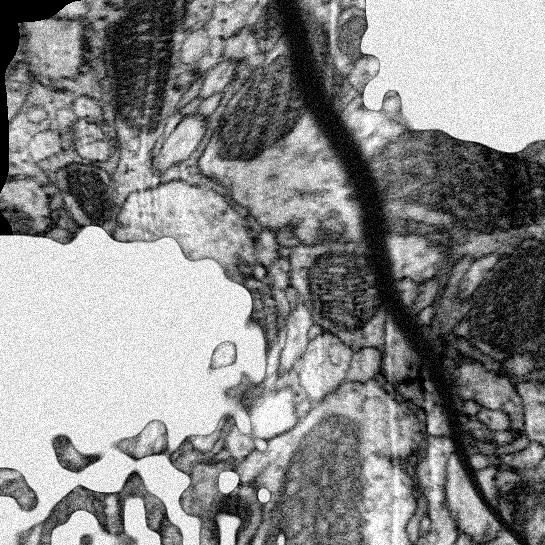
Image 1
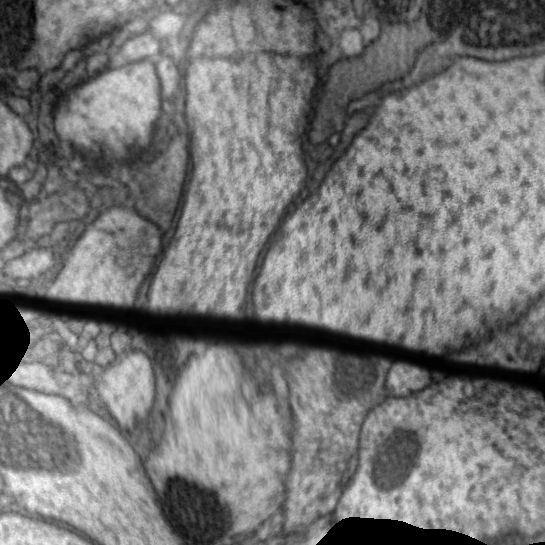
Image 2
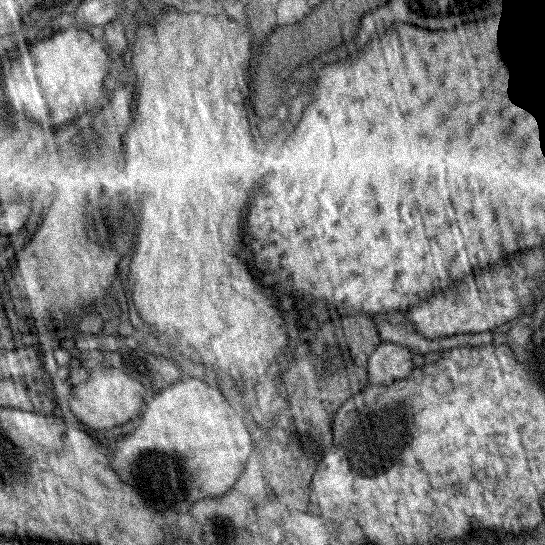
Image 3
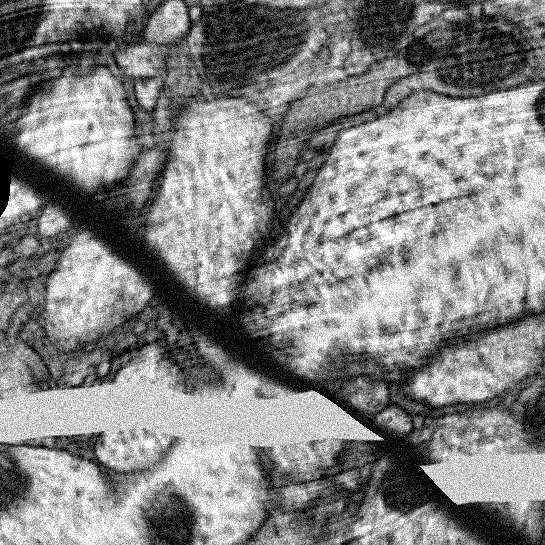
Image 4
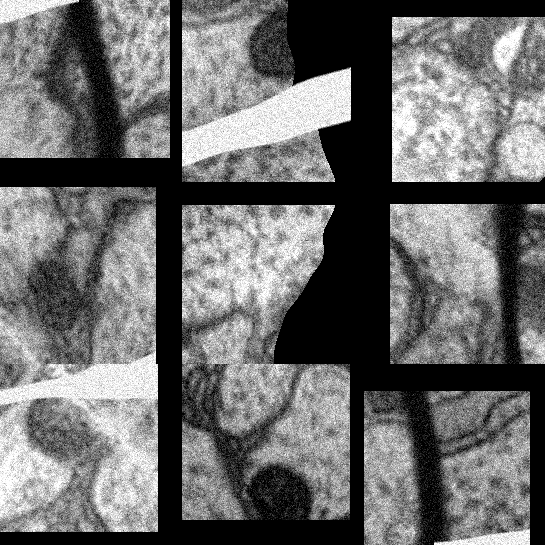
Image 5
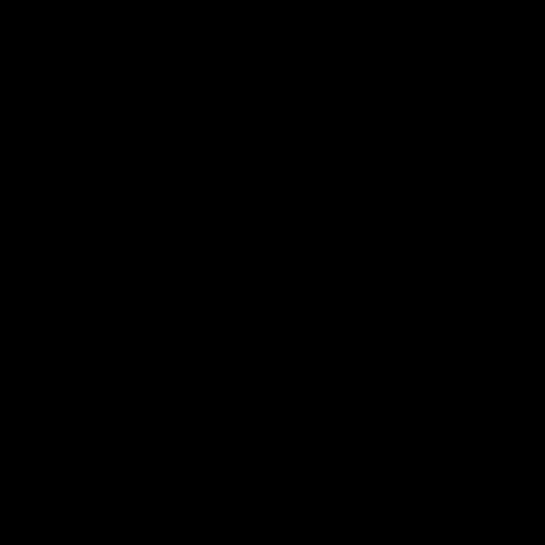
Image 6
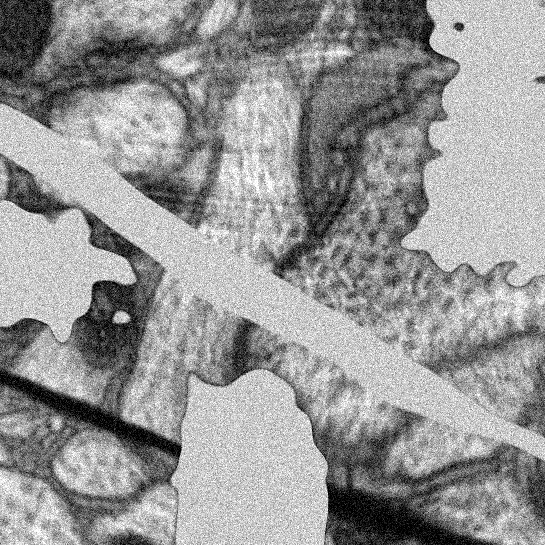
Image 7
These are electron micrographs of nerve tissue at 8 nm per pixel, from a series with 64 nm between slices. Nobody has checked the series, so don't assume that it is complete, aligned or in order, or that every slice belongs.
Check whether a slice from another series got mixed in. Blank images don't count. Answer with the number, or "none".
1

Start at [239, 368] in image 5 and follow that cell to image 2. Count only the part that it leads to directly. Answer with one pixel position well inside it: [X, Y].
[126, 390]

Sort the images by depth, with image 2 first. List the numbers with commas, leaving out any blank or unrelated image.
2, 3, 7, 4, 5

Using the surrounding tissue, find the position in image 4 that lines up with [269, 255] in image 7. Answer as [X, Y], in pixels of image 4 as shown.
[230, 253]

